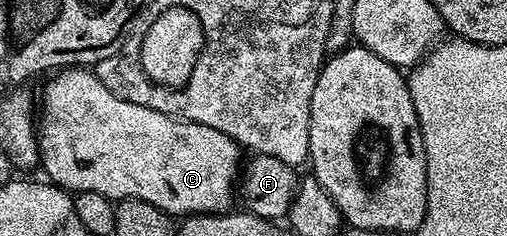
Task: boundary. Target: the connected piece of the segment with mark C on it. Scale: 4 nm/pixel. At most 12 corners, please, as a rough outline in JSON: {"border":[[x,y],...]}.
{"border":[[63,68],[38,159],[71,194],[231,211],[244,152]]}

